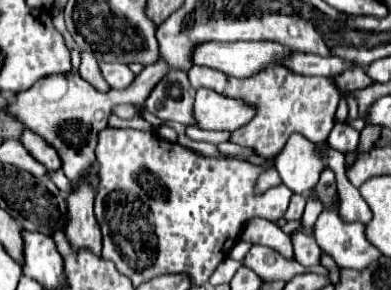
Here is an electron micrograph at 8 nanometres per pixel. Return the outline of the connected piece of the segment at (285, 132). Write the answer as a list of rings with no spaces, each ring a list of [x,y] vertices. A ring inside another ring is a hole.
[[[192,66],[188,70],[188,78],[192,88],[210,88],[222,96],[242,100],[244,104],[256,108],[256,116],[244,124],[242,128],[230,134],[230,142],[238,146],[252,148],[254,156],[258,158],[272,158],[280,154],[290,134],[300,132],[314,144],[326,142],[330,130],[334,128],[334,114],[336,106],[342,98],[338,88],[330,78],[316,78],[316,76],[300,76],[286,72],[282,66],[268,66],[256,72],[250,78],[232,78],[212,68]]]

